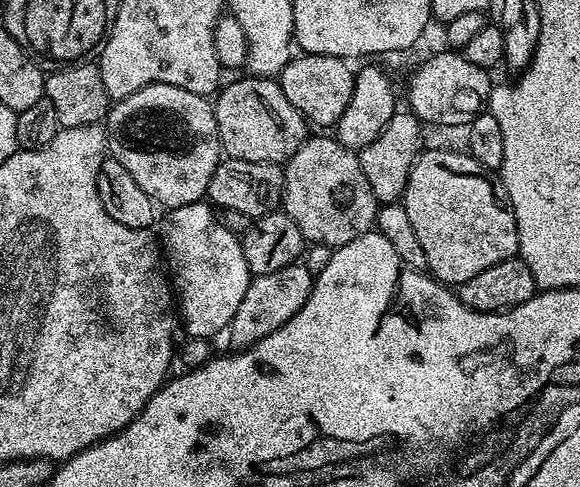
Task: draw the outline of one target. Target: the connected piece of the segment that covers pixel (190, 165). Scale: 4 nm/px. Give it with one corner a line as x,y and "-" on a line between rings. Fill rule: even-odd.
151,84
115,101
109,107
106,117
106,148
111,159
122,162
130,178
134,178
134,182
138,182
138,186
142,186
142,190
146,190
146,194
150,194
150,198
165,209
203,201
211,176
222,159
213,105
203,96
190,94
190,90
182,90
182,86
169,84

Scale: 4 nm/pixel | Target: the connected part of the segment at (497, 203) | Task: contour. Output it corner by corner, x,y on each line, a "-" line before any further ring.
432,148
421,151
416,158
416,165
410,170
402,203
414,234
418,234
418,243
422,245
422,254
426,254
427,271
441,284
458,286
474,274
482,274
489,266
498,266
498,262
513,259
519,253
518,230
511,207
496,188
487,180
485,168
469,156
467,151
451,152
448,148

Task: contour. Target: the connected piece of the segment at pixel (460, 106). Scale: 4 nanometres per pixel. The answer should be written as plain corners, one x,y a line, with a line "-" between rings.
443,50
432,56
412,76
408,84
408,104
421,122
441,124
444,128
467,126
475,116
485,111
488,95
494,84
488,81
489,69
479,68
456,50

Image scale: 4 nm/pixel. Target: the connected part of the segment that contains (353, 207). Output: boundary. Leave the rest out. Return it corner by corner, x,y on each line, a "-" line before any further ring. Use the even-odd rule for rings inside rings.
332,134
309,135
294,155
283,165
284,193
282,211
302,230
305,241
312,244
325,244
333,250
346,242
358,238
364,232
373,231
376,222
378,202
370,190
370,182
366,182
366,174
362,174
360,157
353,149
342,146

